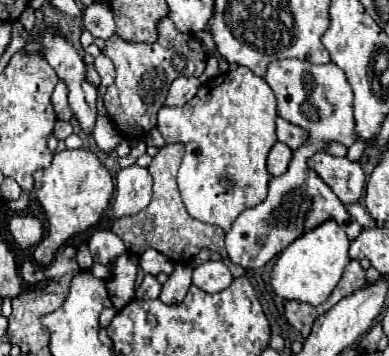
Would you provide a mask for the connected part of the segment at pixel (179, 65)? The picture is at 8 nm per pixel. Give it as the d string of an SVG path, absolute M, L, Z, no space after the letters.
M164 16L158 22L158 40L154 44L130 44L120 36L110 36L102 54L116 66L116 80L104 94L104 106L124 140L144 138L156 126L156 114L164 106L170 84L180 76L200 76L206 68L206 52L190 34L176 32L172 20Z

